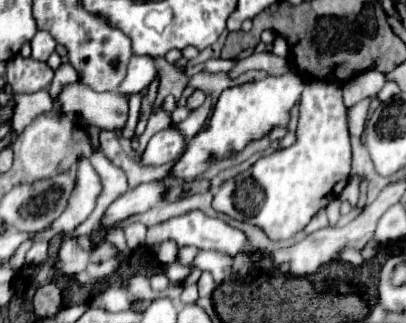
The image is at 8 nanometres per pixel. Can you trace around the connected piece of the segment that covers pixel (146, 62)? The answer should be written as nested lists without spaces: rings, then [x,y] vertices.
[[[132,56],[128,64],[128,74],[120,84],[122,94],[138,94],[156,78],[156,64],[152,56]]]

